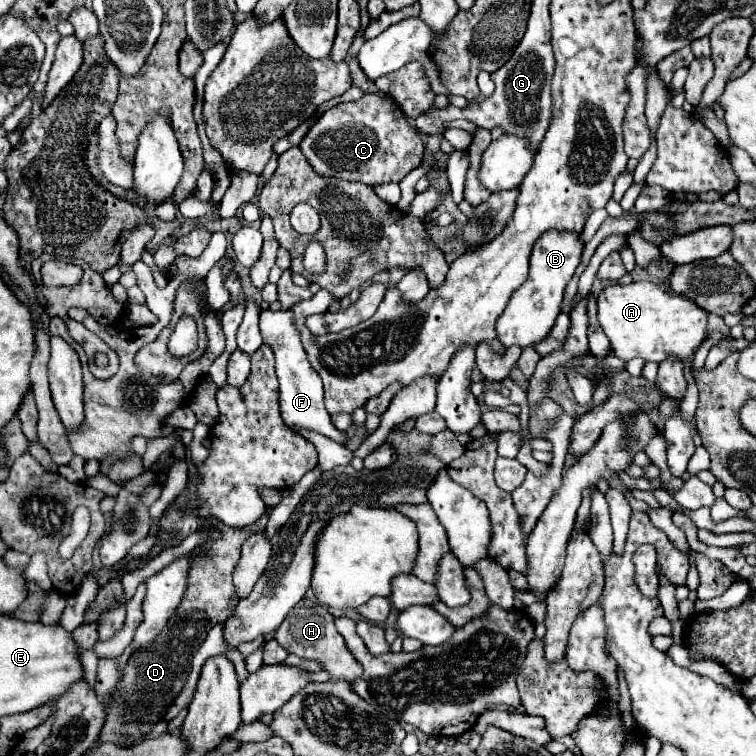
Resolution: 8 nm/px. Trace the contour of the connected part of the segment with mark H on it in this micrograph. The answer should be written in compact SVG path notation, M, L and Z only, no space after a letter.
M310 601L298 603L296 609L292 609L288 613L288 617L284 619L284 623L278 627L276 641L288 653L298 655L300 659L308 659L308 661L320 663L322 669L330 673L332 681L344 679L350 685L354 685L354 681L358 677L362 677L362 665L358 665L358 661L354 661L354 655L346 649L346 643L342 641L342 635L336 631L334 617L322 605L314 605Z

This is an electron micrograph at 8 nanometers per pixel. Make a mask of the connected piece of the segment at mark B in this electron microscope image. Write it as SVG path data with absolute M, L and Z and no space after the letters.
M550 229L550 233L544 233L534 243L534 249L530 255L528 279L512 293L510 303L506 305L506 309L496 321L496 333L504 345L532 347L534 343L548 337L560 313L564 289L572 279L576 267L580 265L582 249L584 249L584 243L580 239L580 233L558 233L558 229Z

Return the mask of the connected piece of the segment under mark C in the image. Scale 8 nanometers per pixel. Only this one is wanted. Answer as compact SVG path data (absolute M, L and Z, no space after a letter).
M364 93L358 101L328 109L306 133L300 149L320 175L360 181L370 187L400 183L424 155L420 133L406 121L400 107L380 93Z

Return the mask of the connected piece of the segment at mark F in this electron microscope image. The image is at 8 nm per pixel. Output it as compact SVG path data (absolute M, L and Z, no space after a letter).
M260 311L260 333L266 345L274 351L276 357L276 375L280 381L280 413L286 425L294 427L306 427L310 431L322 433L338 443L344 443L346 435L338 431L332 421L328 411L324 409L324 391L322 391L322 379L318 373L312 369L310 361L306 359L306 351L300 341L300 331L296 329L294 323L294 313L292 311Z

